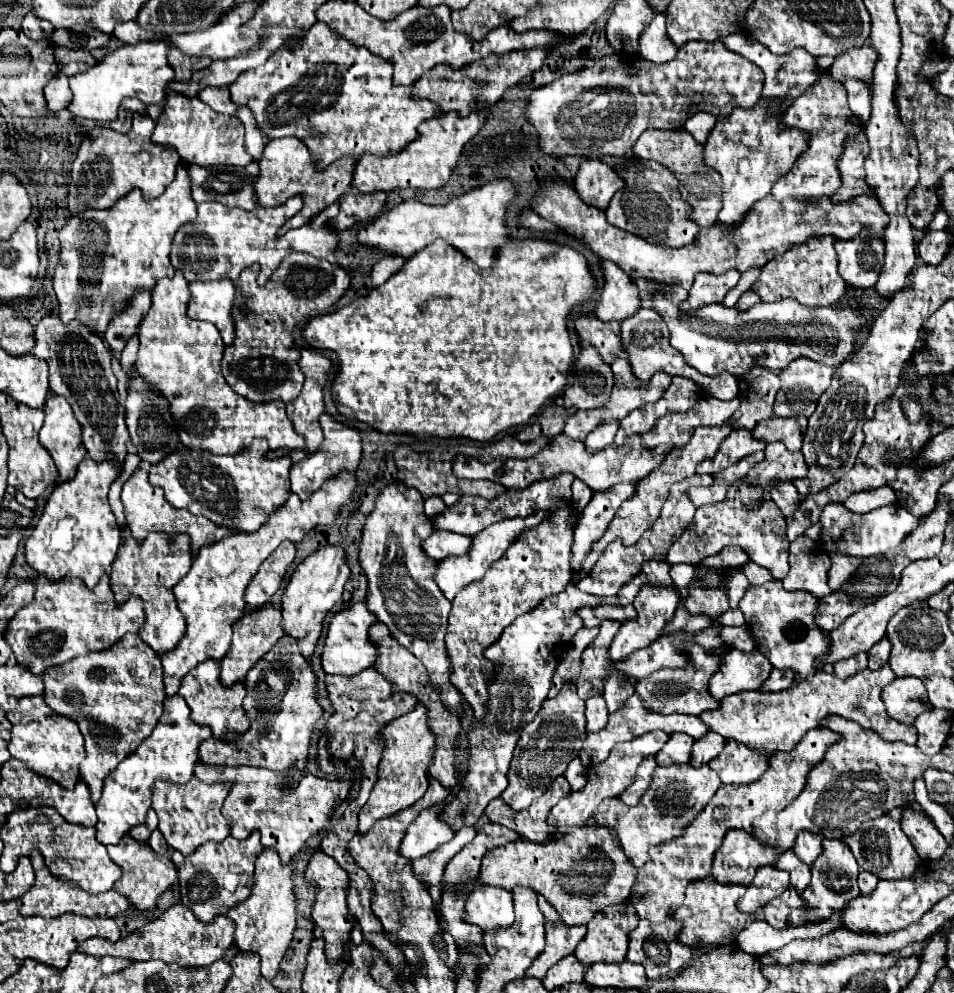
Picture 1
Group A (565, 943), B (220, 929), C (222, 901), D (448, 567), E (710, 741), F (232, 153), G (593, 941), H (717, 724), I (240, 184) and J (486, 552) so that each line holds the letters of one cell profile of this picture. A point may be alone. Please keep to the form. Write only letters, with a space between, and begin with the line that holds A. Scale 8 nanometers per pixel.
A
B
C
D J
E
F
G
H
I

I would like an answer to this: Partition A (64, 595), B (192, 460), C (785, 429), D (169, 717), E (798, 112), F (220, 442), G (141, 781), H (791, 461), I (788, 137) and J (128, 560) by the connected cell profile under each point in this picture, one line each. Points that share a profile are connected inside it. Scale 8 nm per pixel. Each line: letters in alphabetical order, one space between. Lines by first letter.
A
B
C
D G
E
F
H
I
J

